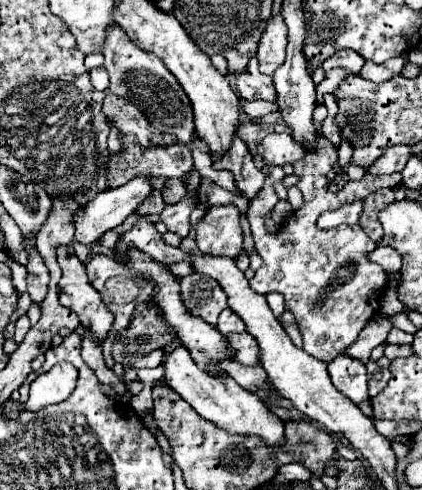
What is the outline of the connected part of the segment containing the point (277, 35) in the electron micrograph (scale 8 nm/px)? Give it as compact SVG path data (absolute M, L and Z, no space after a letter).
M272 16L270 24L266 26L260 46L258 46L258 62L262 66L262 72L272 76L284 62L284 50L286 50L286 26L282 22L282 16Z

